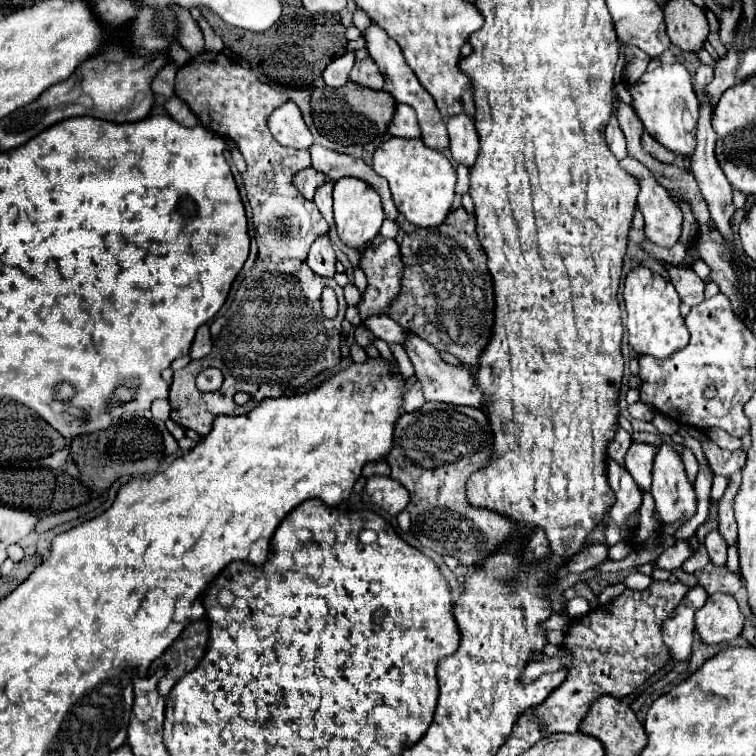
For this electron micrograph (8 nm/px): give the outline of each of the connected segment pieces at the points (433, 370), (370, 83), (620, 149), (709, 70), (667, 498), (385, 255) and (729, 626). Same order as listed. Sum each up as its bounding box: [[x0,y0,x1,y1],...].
[[405,337,489,407],[351,57,383,89],[605,115,627,159],[693,65,715,87],[651,443,697,525],[357,237,403,321],[695,593,745,645]]

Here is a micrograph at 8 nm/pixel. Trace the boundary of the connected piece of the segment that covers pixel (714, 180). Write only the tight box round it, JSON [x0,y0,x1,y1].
[691,97,735,245]

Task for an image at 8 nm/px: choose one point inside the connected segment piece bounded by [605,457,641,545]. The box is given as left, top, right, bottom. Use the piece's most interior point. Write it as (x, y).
(628, 494)

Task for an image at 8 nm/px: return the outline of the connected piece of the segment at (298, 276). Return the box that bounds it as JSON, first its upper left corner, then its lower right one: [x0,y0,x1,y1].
[169,51,347,435]

